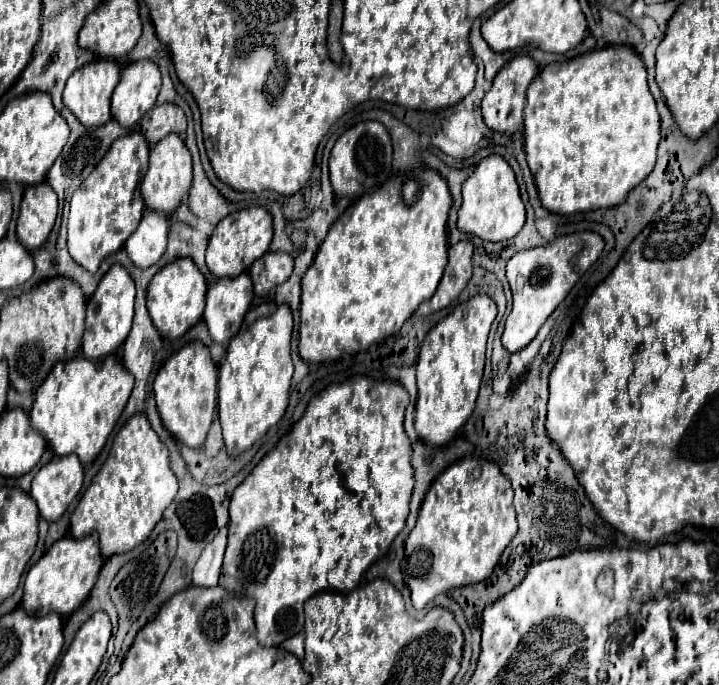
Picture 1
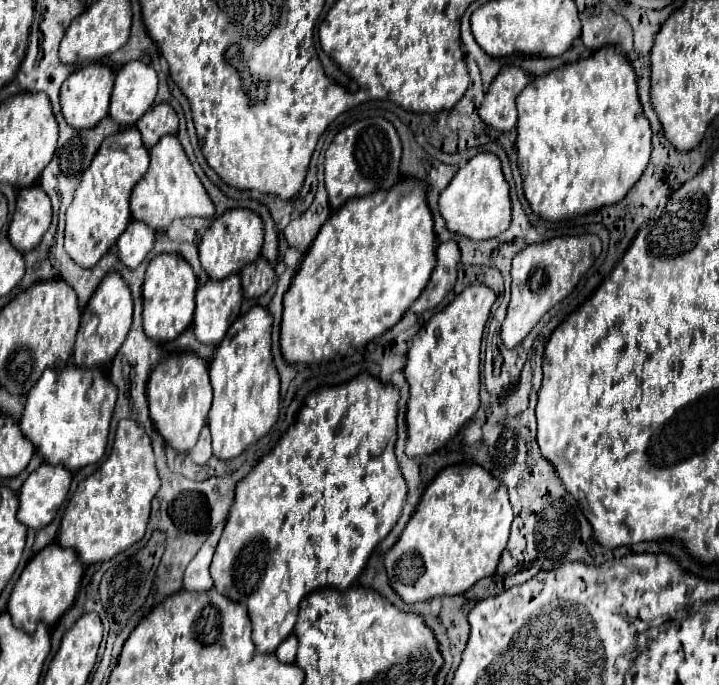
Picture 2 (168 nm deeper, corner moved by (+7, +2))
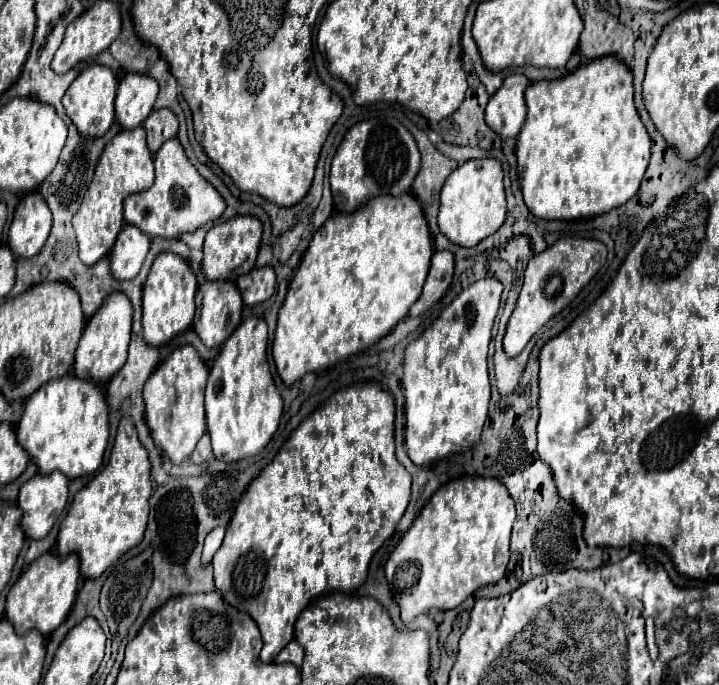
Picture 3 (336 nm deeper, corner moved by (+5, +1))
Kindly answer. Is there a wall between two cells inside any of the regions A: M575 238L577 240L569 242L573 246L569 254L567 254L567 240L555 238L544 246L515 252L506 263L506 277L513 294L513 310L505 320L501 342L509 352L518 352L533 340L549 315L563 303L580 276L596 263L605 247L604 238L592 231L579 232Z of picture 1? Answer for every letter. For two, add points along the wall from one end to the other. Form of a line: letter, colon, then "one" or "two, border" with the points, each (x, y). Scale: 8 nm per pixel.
A: one

